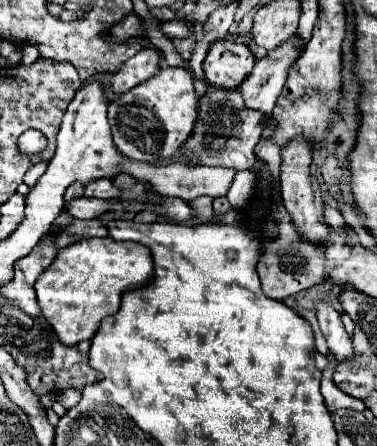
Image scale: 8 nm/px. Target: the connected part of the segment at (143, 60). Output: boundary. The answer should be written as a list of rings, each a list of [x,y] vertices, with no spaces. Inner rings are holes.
[[[153,48],[139,50],[133,58],[129,58],[113,76],[111,76],[111,90],[115,94],[129,92],[137,84],[149,80],[159,72],[161,52]]]

